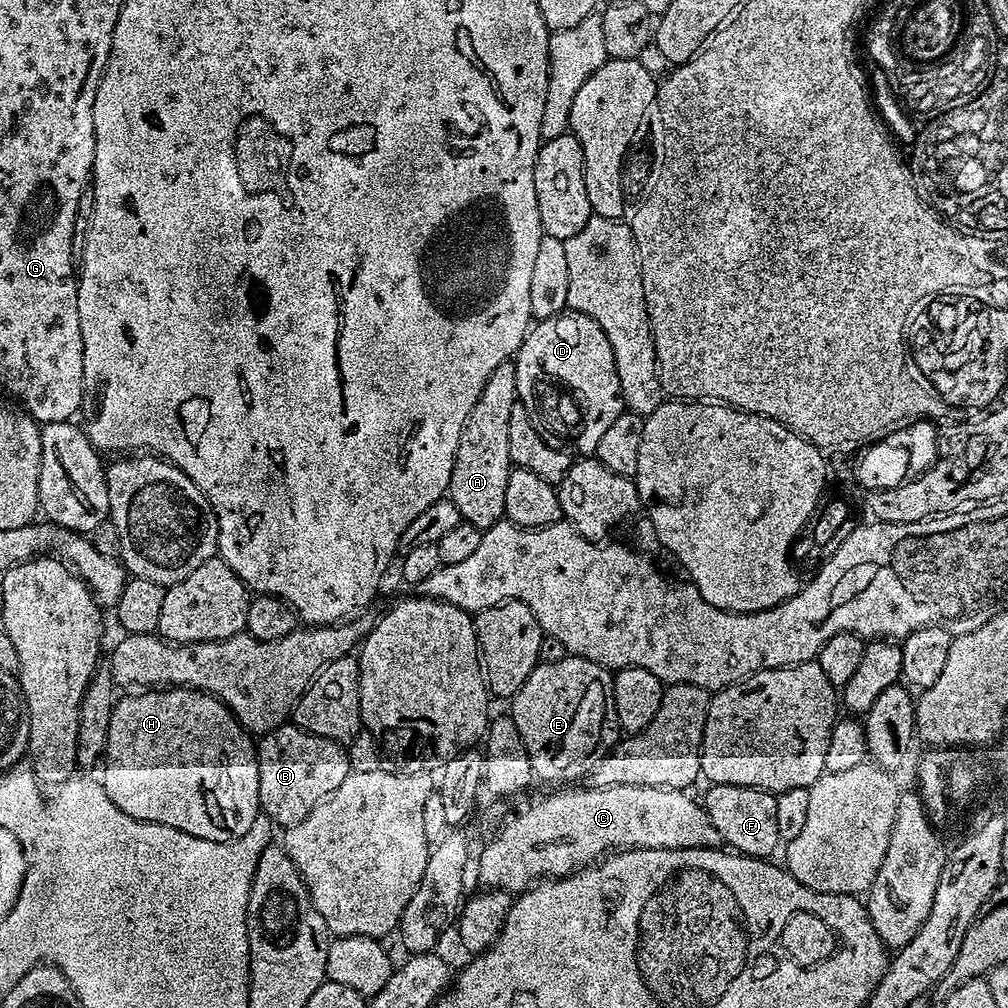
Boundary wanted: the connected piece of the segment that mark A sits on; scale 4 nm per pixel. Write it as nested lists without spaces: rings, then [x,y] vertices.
[[[509,362],[498,366],[498,370],[490,374],[478,402],[474,402],[474,410],[470,410],[470,418],[466,418],[460,435],[458,454],[454,458],[446,496],[454,502],[454,506],[458,506],[463,523],[472,524],[481,530],[505,519],[506,482],[513,467],[506,430],[510,426],[510,414],[517,404],[516,365]]]

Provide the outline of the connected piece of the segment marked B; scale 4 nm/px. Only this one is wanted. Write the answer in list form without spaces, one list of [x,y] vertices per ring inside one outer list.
[[[291,722],[263,733],[255,745],[258,794],[263,815],[276,826],[302,822],[342,782],[350,771],[348,753],[337,741],[304,732]]]

